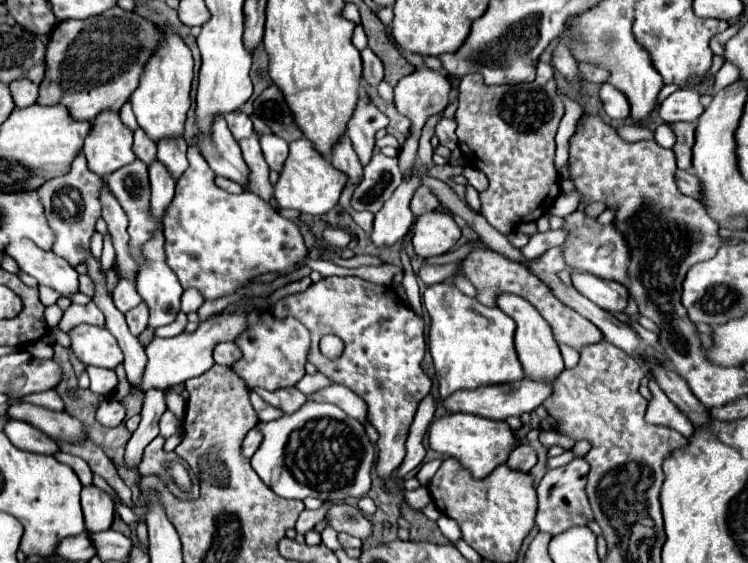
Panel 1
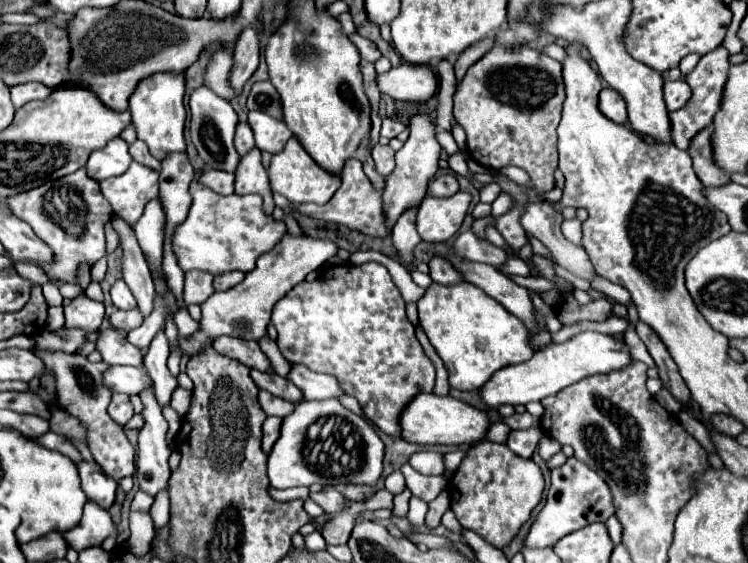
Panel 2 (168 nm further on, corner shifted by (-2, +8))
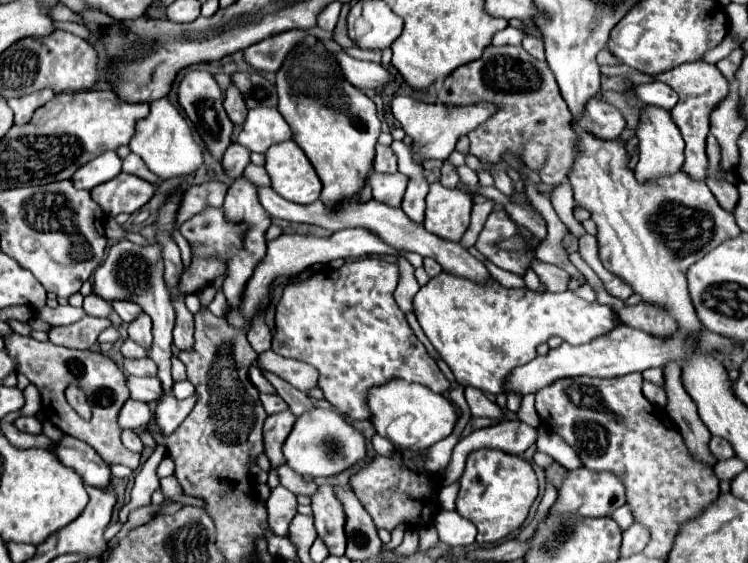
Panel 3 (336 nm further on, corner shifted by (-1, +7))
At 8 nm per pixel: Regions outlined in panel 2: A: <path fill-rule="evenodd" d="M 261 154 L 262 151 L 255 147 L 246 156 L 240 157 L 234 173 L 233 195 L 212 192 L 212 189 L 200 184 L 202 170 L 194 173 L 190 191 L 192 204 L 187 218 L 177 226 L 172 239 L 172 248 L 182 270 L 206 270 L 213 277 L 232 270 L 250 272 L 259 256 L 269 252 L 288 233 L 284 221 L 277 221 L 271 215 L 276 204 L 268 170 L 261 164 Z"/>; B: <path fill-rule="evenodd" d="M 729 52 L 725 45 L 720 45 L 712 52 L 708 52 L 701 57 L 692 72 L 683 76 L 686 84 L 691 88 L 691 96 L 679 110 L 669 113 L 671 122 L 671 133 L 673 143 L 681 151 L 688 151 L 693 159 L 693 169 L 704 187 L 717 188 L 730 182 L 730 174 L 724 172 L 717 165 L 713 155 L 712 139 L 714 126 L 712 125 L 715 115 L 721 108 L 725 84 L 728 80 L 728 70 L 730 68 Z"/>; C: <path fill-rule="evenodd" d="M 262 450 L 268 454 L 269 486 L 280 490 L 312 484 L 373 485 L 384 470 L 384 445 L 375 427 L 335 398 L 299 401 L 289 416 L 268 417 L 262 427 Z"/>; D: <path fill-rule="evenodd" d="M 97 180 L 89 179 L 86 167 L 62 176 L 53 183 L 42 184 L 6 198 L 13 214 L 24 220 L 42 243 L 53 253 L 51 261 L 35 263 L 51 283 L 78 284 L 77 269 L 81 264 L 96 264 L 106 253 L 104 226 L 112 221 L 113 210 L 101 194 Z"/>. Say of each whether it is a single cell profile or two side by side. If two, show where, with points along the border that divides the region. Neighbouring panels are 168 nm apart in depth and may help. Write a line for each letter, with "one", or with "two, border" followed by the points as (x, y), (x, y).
A: two, border (234, 193), (239, 195), (256, 193), (262, 200), (262, 211), (266, 215), (270, 215)
B: two, border (711, 125), (703, 127), (692, 138), (687, 148), (688, 150)
C: two, border (283, 418), (279, 436), (268, 455)
D: one

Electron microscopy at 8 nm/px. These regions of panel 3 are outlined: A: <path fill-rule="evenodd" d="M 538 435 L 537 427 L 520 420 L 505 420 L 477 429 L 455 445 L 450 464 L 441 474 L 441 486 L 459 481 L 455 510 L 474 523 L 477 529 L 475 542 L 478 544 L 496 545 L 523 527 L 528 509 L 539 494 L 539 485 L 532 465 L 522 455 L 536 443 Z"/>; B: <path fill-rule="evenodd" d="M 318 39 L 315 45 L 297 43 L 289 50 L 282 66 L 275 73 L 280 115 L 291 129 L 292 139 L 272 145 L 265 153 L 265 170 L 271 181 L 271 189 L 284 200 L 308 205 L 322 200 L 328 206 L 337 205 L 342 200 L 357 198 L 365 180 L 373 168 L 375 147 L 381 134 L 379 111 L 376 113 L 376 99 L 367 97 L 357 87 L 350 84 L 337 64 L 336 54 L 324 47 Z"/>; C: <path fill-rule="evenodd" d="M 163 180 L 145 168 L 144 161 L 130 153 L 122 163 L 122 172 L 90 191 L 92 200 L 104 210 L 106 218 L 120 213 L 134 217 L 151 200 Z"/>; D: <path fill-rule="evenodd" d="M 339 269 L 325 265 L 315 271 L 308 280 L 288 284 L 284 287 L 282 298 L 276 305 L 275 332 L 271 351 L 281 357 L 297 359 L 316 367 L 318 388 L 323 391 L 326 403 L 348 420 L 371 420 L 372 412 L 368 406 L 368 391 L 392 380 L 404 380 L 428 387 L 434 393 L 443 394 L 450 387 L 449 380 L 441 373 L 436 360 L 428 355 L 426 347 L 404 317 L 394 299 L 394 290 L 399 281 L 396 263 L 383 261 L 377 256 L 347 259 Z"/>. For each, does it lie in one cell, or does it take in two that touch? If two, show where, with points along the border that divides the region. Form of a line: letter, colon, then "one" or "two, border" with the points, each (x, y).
A: two, border (521, 456), (497, 448), (476, 448), (467, 456), (464, 462), (464, 470), (459, 480)
B: two, border (292, 138), (312, 165), (321, 182), (319, 199)
C: two, border (122, 172), (129, 172), (157, 185)
D: one

